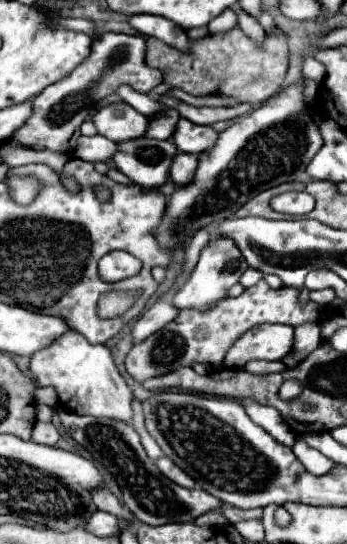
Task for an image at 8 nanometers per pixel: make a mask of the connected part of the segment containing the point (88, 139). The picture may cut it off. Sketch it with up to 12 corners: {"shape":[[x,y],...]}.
{"shape":[[81,136],[75,156],[87,162],[113,158],[117,142]]}

